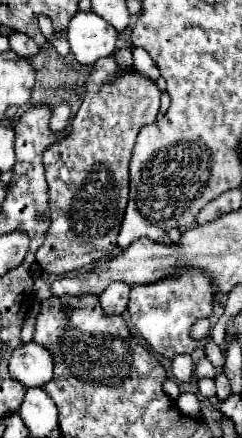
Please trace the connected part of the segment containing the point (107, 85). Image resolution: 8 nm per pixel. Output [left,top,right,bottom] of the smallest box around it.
[35,57,161,275]

